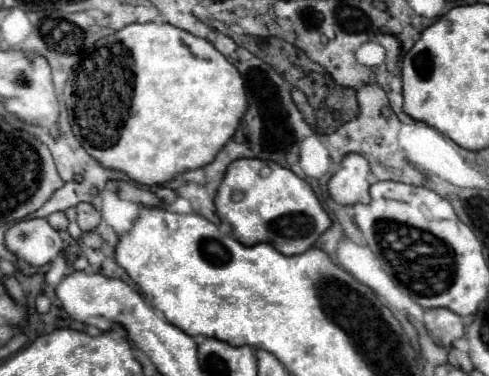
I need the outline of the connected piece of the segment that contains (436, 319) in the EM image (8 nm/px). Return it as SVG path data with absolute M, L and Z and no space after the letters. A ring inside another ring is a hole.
M426 309L424 325L432 339L444 347L450 347L456 339L464 335L462 317L450 309Z

